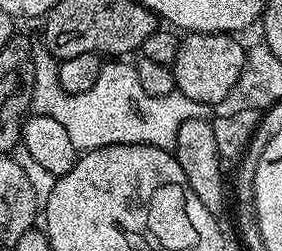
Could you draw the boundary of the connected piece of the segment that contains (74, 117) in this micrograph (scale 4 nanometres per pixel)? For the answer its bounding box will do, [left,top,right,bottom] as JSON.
[34,69,212,151]

